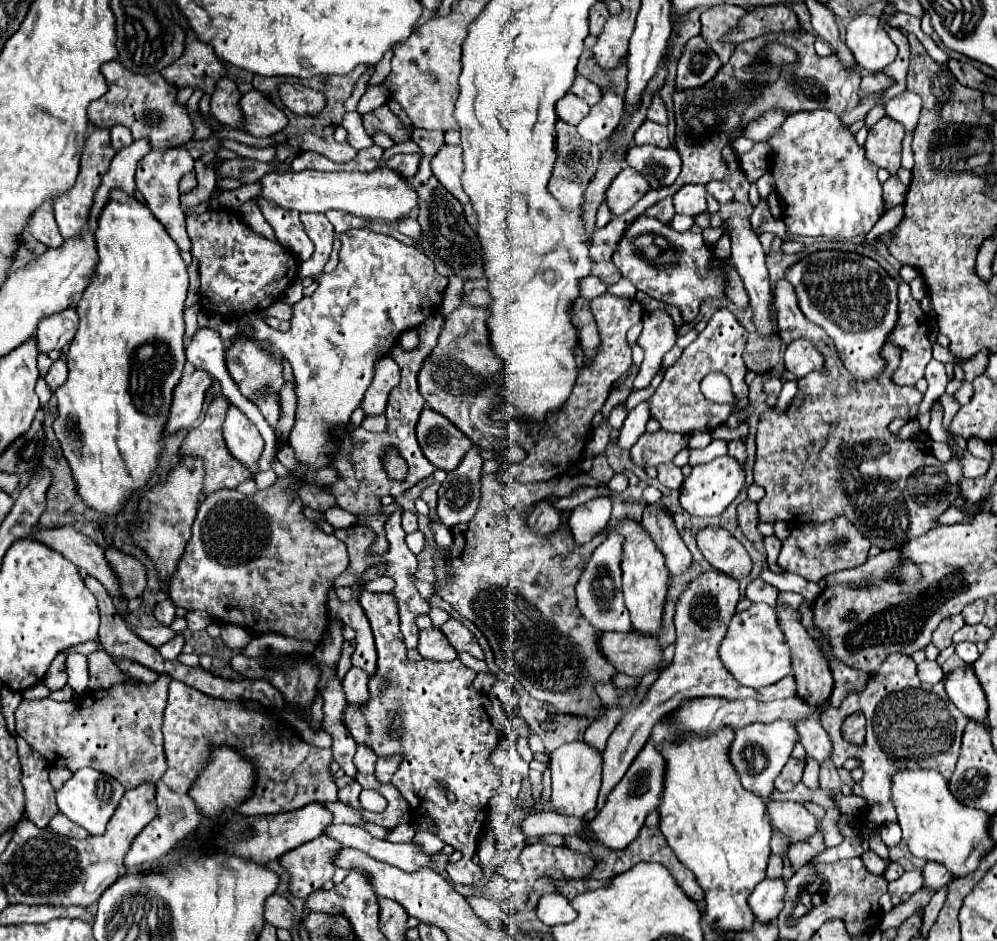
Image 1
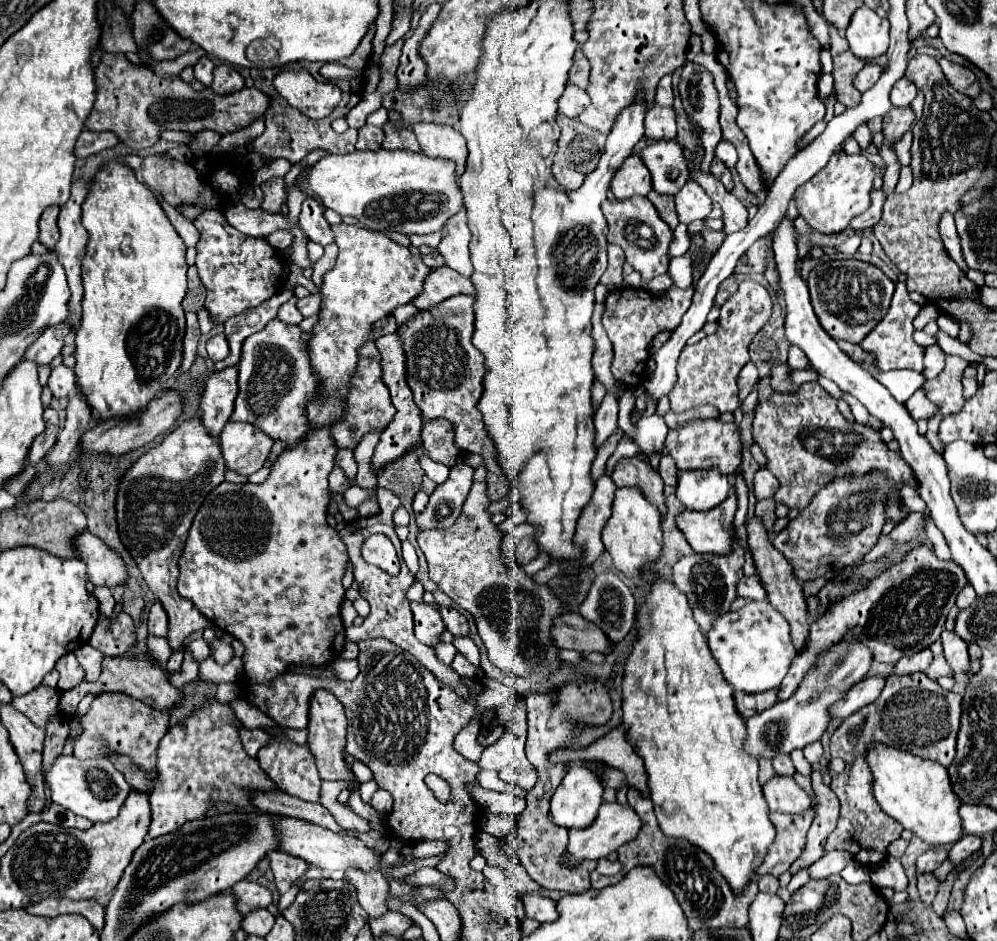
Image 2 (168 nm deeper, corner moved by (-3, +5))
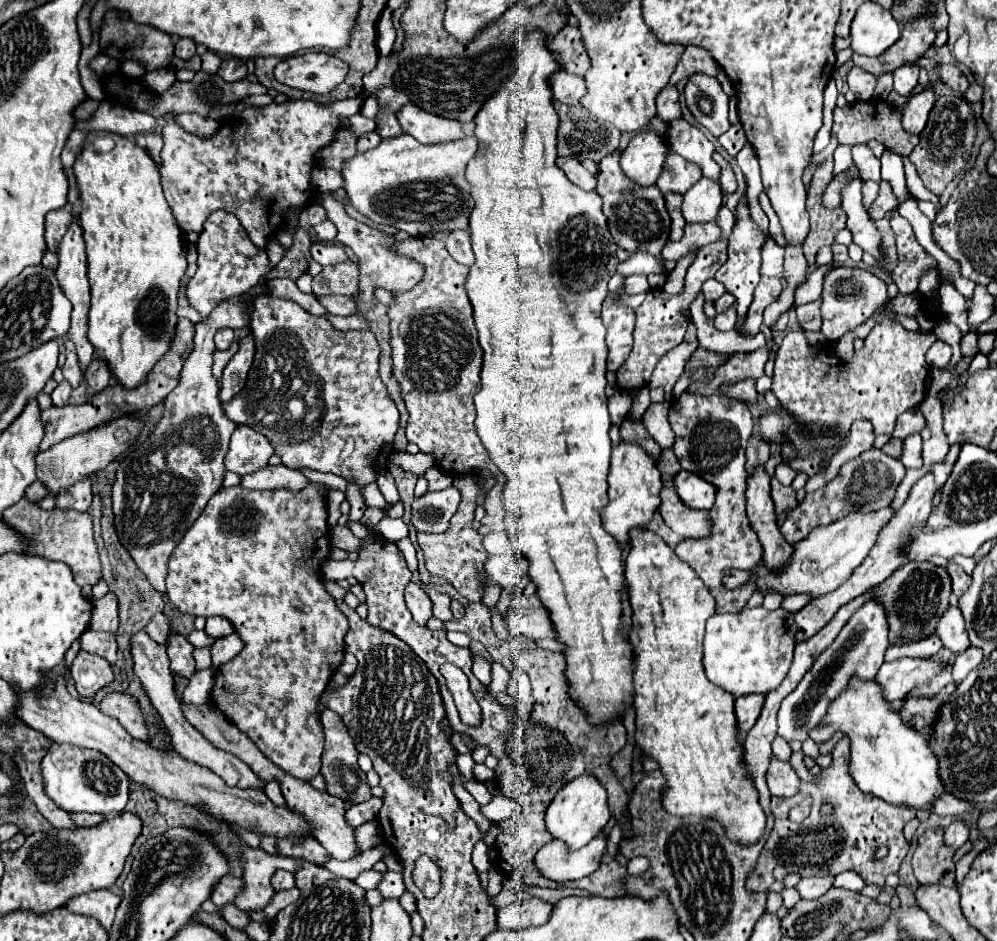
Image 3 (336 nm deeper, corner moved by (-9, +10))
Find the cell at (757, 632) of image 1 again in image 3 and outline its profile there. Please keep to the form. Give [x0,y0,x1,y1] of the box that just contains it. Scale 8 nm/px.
[702,607,796,697]

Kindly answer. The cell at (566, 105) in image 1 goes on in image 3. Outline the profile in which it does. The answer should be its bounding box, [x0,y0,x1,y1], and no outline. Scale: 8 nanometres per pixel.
[548,69,586,105]

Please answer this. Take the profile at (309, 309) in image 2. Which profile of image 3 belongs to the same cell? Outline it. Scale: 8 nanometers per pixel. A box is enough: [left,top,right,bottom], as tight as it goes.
[320,295,354,315]

